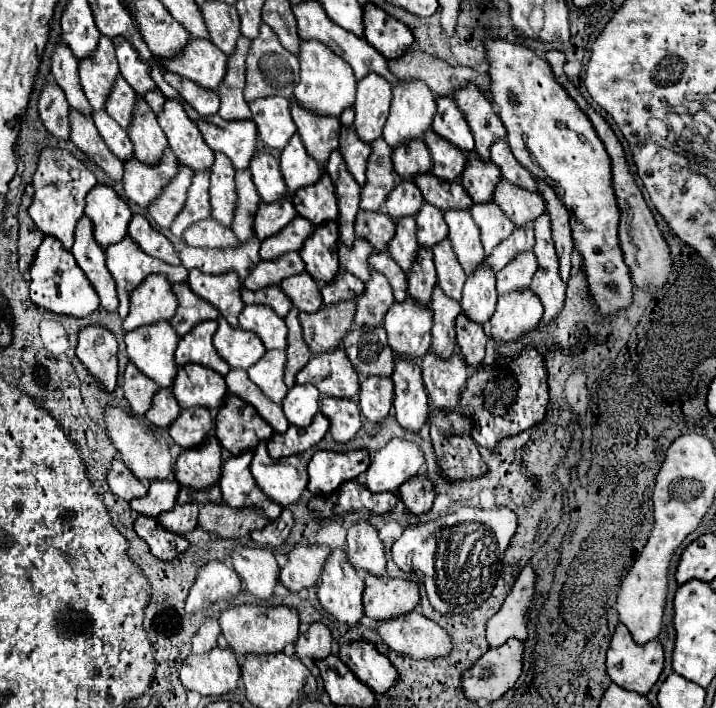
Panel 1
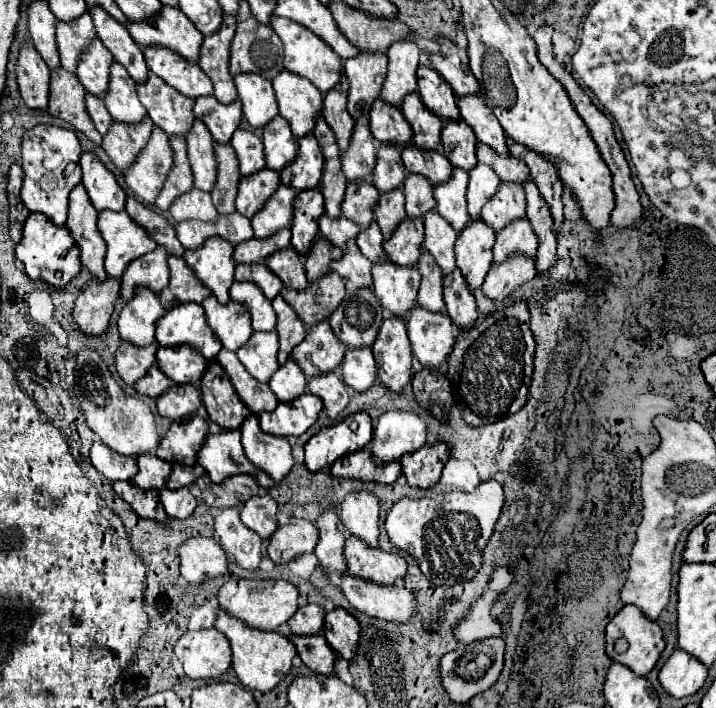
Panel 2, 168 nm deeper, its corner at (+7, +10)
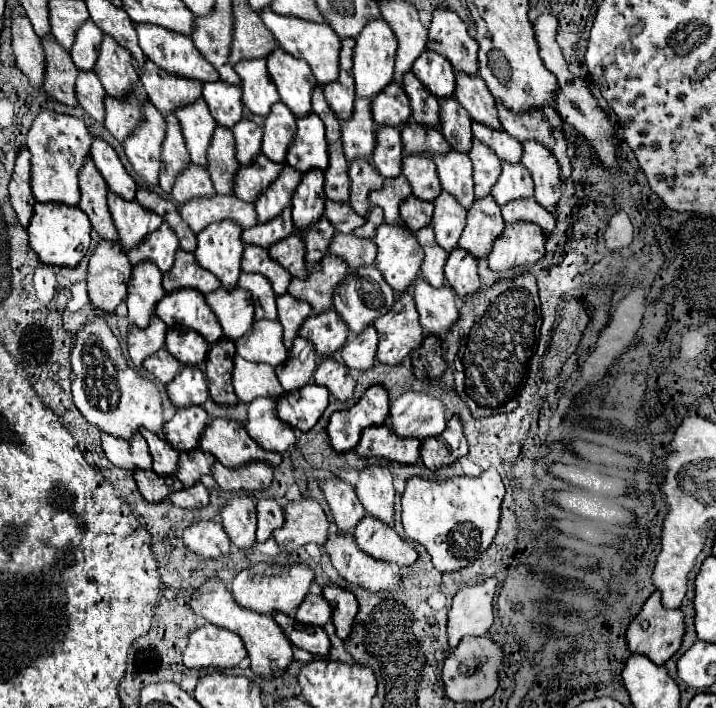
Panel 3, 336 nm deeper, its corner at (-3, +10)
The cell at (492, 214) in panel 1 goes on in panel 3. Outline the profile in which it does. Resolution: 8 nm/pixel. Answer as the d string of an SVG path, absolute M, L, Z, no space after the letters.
M472 138L472 148L470 148L468 156L474 164L476 198L488 196L500 176L500 160L498 160L498 156L494 156L494 152L490 152L490 148L486 148L486 144L482 144L474 138Z

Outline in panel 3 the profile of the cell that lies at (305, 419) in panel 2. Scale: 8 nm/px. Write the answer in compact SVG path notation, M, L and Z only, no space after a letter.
M310 382L306 388L286 392L278 398L278 416L292 428L310 430L328 406L328 388Z

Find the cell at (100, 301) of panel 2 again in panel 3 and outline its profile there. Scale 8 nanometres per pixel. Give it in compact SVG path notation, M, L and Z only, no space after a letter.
M106 240L98 242L90 262L88 262L88 294L96 308L104 312L114 312L116 306L126 298L126 282L130 280L130 260L122 248L118 248L118 240L114 244L106 244Z

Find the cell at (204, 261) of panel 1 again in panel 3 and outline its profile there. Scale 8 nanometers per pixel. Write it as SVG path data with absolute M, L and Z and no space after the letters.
M234 194L230 196L210 196L210 200L188 200L180 208L182 218L188 222L188 226L194 230L194 234L200 234L208 224L220 222L220 220L234 220L242 228L252 228L258 224L254 204L238 200Z

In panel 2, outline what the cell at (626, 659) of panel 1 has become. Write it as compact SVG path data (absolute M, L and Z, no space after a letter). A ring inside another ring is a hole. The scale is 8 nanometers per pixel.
M624 606L606 626L606 654L608 654L608 658L612 662L620 662L620 664L628 666L638 676L646 676L654 668L662 650L664 650L664 638L662 638L660 626L652 620L646 620L636 606ZM618 638L628 640L628 650L624 654L614 652L614 640L618 640Z

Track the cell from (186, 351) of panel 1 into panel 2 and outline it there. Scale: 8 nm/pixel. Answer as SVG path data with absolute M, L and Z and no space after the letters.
M180 304L178 308L168 310L162 316L162 320L158 320L158 324L156 324L156 340L158 340L160 346L182 346L182 344L188 344L188 346L196 348L206 360L214 360L218 356L218 352L222 350L220 340L214 336L214 332L206 324L204 308L200 304Z

